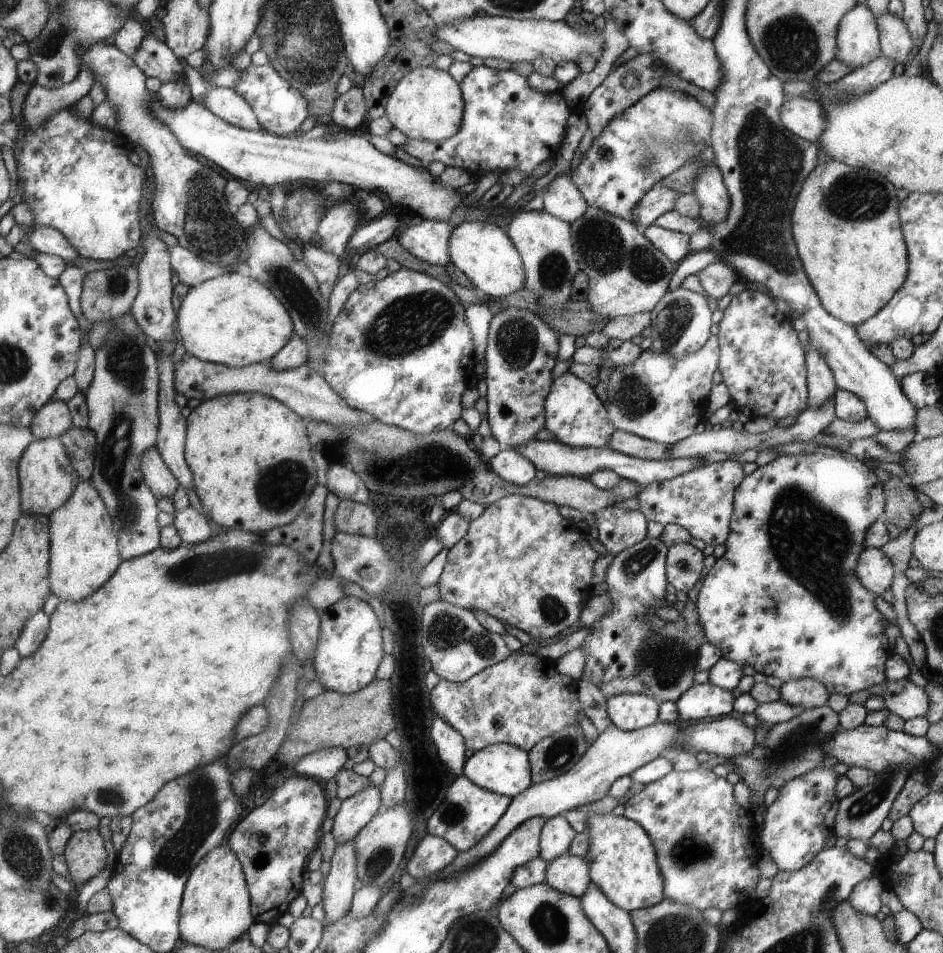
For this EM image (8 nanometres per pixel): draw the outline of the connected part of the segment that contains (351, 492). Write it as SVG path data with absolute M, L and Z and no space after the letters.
M332 464L328 468L327 488L333 492L339 499L350 499L364 504L372 504L370 492L361 476L358 476L351 468L340 464Z

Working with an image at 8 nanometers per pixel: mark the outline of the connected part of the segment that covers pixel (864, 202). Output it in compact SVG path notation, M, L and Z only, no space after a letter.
M828 161L816 165L795 202L793 230L804 270L819 293L824 310L852 326L879 313L899 292L910 270L907 238L898 220L898 196L890 180L874 170Z

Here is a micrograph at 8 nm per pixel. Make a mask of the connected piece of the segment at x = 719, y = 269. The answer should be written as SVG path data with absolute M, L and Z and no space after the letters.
M722 260L706 266L697 273L702 290L715 299L722 298L736 282L741 280L740 274L736 274L734 268Z

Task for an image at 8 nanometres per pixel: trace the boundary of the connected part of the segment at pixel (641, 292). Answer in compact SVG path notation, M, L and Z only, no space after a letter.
M587 206L584 214L571 222L571 232L580 271L588 276L587 301L594 312L610 319L632 316L652 311L666 296L677 264L672 264L635 223Z

